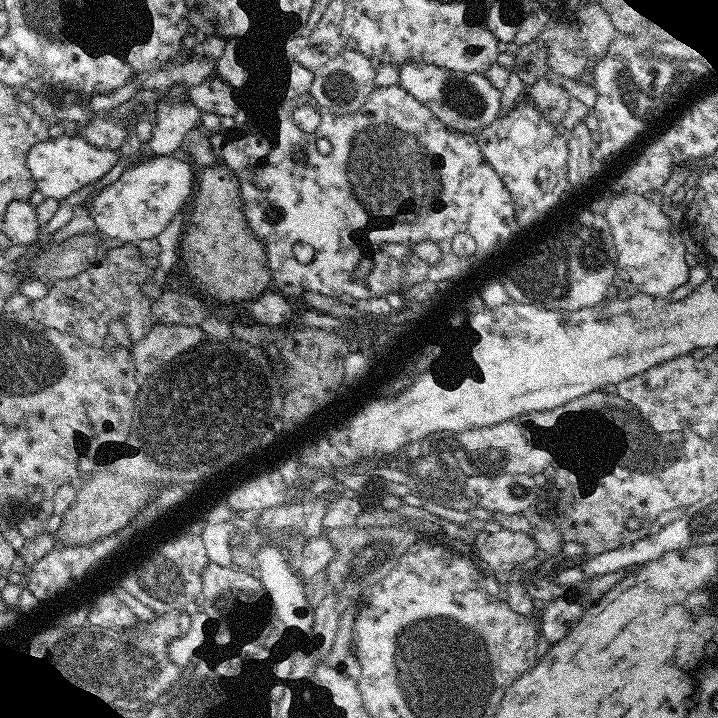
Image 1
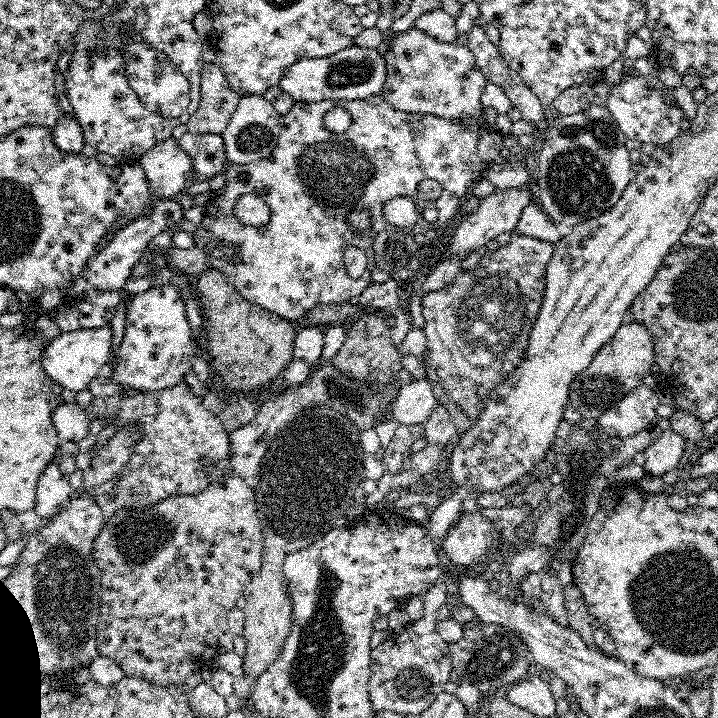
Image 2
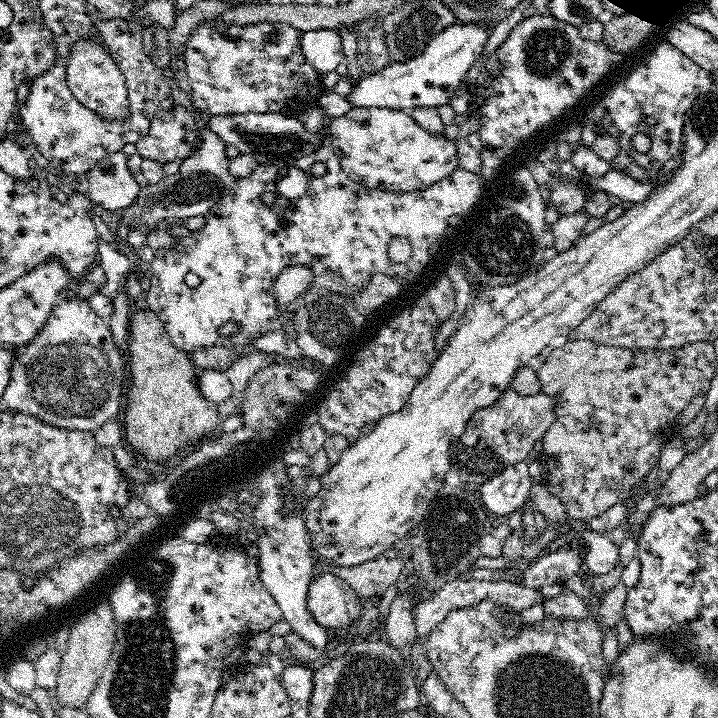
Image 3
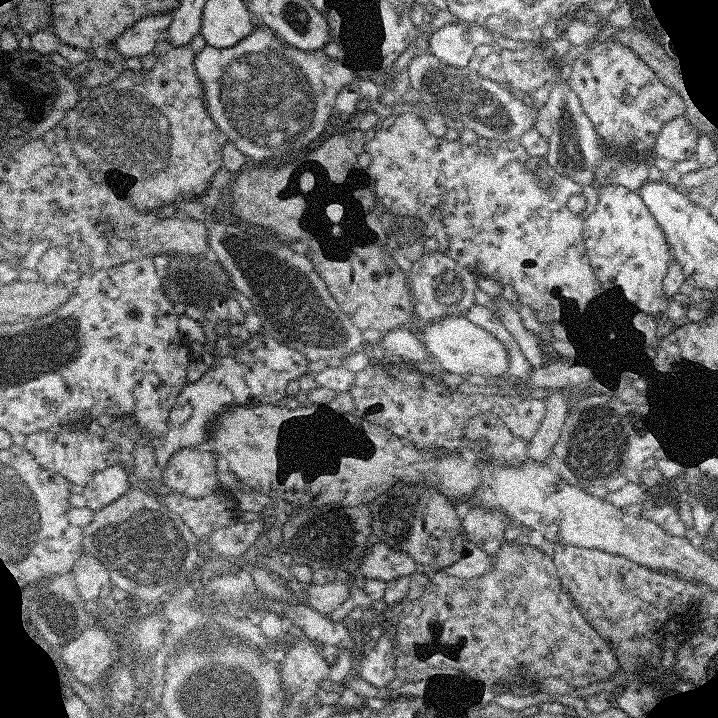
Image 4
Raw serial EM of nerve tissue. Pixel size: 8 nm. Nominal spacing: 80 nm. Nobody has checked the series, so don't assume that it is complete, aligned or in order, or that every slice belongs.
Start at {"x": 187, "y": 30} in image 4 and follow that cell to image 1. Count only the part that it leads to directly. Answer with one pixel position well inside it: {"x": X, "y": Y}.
{"x": 21, "y": 227}

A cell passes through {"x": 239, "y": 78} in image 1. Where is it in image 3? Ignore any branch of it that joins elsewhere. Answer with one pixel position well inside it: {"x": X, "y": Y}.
{"x": 110, "y": 184}

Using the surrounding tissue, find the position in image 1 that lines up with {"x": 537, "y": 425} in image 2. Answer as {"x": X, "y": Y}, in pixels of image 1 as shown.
{"x": 380, "y": 445}

